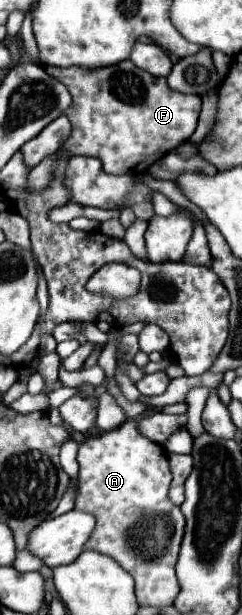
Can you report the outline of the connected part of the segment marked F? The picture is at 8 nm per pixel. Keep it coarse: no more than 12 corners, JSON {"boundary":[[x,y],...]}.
{"boundary":[[130,60],[44,68],[72,94],[72,132],[30,170],[94,156],[140,176],[196,130],[202,98]]}

